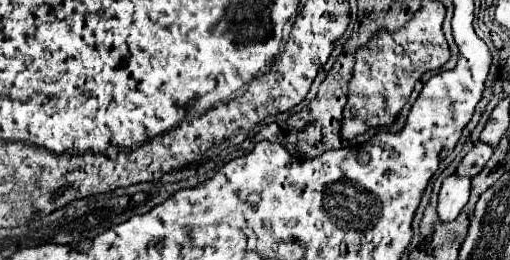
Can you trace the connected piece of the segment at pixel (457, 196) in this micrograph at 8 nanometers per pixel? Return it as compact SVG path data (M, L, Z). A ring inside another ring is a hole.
M451 174L443 180L439 192L439 206L437 206L441 220L455 220L459 216L459 212L469 200L469 188L471 188L469 176Z

